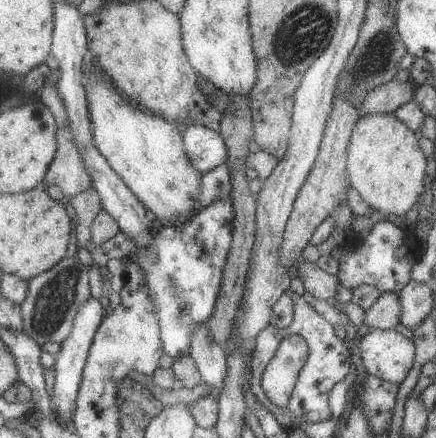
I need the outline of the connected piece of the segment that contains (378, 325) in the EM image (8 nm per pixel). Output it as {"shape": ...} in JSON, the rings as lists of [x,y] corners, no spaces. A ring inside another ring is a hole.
{"shape":[[[380,292],[373,305],[364,311],[363,324],[373,327],[373,330],[393,330],[400,323],[401,312],[397,294]]]}

